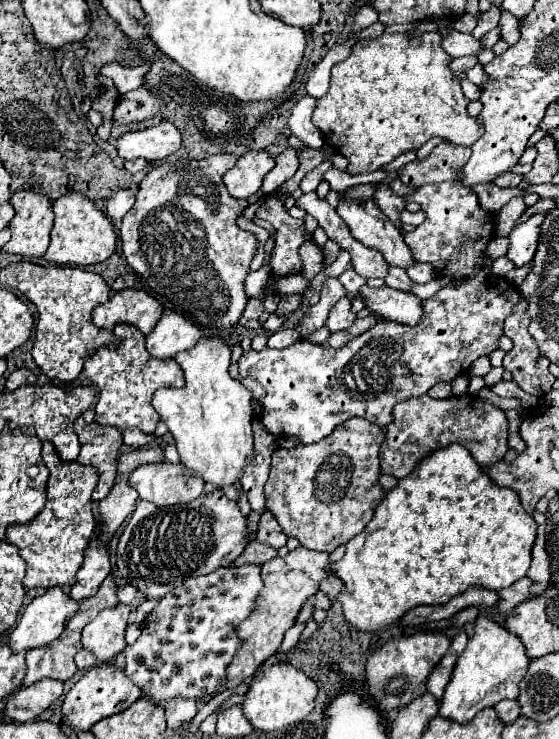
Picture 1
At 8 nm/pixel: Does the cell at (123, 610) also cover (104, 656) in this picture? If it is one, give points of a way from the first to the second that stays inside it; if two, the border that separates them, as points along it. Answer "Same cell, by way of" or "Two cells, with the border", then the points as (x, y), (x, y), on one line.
Same cell, by way of (116, 616)

